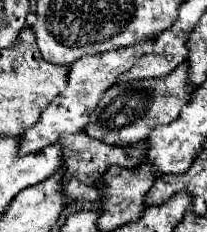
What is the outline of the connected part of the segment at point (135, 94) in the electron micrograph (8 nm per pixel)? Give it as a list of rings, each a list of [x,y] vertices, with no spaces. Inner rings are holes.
[[[181,63],[173,73],[159,79],[141,79],[131,83],[113,85],[101,97],[97,109],[91,113],[89,125],[83,129],[85,135],[99,139],[117,147],[131,147],[149,135],[151,129],[163,123],[171,123],[177,119],[181,107],[191,99],[191,85],[187,81],[187,65]]]

